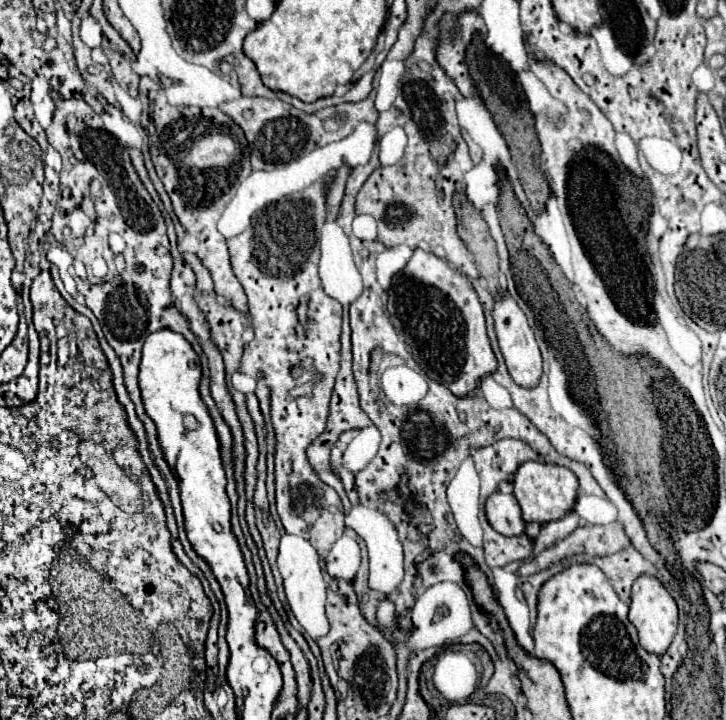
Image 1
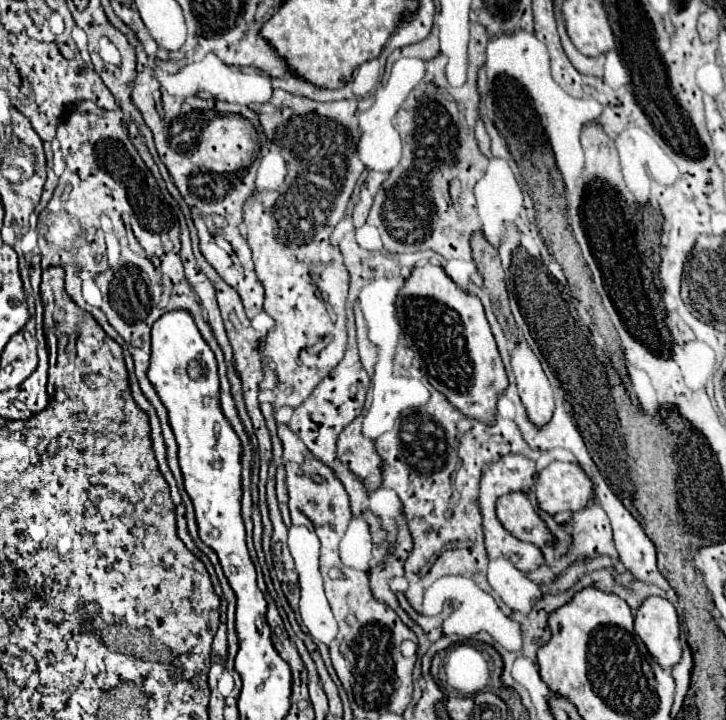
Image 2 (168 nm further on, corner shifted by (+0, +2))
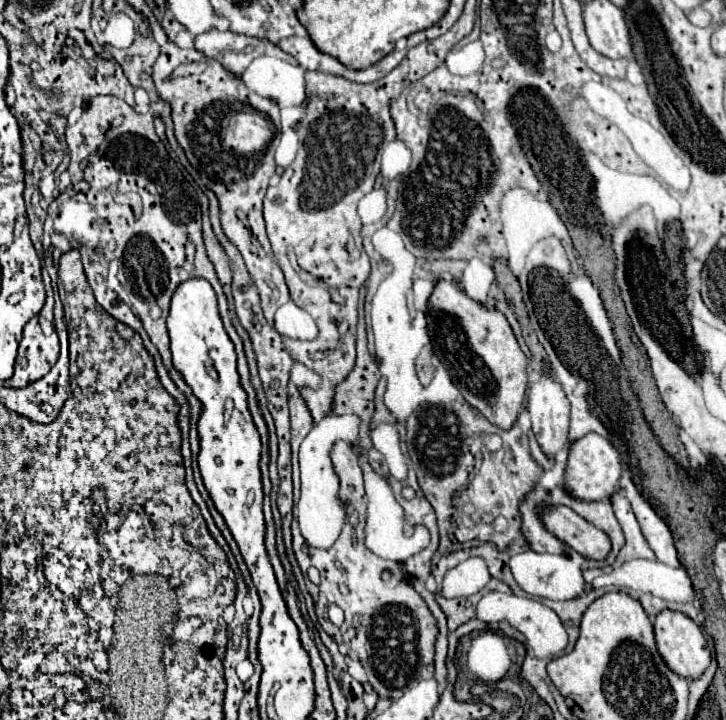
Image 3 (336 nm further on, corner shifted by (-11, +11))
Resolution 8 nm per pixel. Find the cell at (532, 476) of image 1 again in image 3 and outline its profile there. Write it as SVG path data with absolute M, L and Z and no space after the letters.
M588 433L582 439L572 443L570 455L566 461L564 479L566 479L566 485L570 487L570 493L576 499L600 501L600 499L610 497L616 491L616 483L620 479L620 473L622 473L622 467L620 467L618 451L604 437L600 437L596 433Z

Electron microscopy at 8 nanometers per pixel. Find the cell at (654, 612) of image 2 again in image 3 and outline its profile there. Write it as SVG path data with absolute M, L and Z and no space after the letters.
M670 609L660 611L654 619L654 635L656 635L656 645L658 645L660 655L664 657L666 665L674 673L678 673L686 679L692 679L692 677L698 677L704 673L704 669L710 663L710 649L708 649L708 643L702 635L700 627L688 615L680 613L680 611L670 611Z

